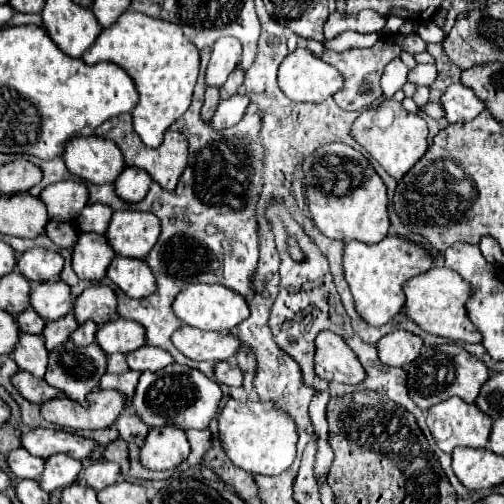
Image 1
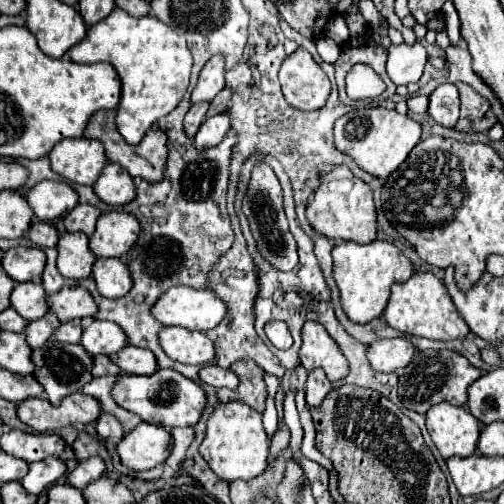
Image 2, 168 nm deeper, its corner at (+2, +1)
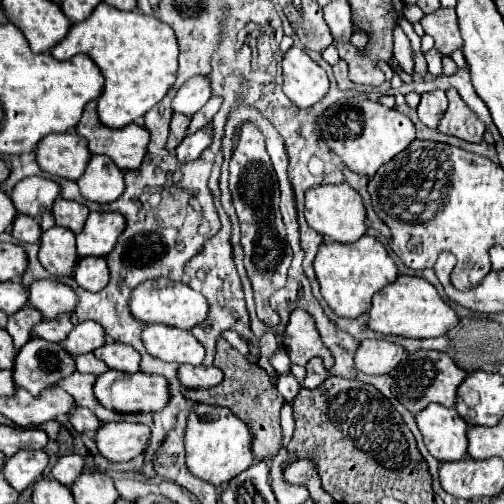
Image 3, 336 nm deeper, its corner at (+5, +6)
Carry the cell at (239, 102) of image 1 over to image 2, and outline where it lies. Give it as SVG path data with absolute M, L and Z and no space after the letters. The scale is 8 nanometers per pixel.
M218 113L214 117L208 117L198 129L198 133L194 135L196 149L208 149L208 147L218 145L226 137L228 129L230 129L228 113Z

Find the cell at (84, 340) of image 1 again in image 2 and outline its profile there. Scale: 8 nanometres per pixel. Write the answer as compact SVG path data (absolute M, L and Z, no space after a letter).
M74 319L74 321L68 321L68 323L60 325L60 327L56 329L54 337L56 337L60 343L80 343L80 337L82 337L80 319Z

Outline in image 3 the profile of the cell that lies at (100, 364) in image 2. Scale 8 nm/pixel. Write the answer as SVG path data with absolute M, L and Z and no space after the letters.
M81 354L81 356L77 356L75 364L77 364L77 370L83 372L83 374L95 374L95 376L99 376L99 374L103 374L107 370L107 366L101 360L97 360L93 354Z

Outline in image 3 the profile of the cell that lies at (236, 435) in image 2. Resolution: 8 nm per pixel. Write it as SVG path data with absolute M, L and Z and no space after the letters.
M195 404L187 416L185 430L185 466L189 472L213 486L229 482L253 464L251 454L251 430L245 422L231 414L229 408Z

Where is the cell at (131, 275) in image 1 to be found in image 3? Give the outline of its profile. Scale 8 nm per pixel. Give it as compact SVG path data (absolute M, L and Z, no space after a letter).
M93 256L79 258L73 278L81 288L89 292L99 292L109 282L109 268L103 258L93 258Z

